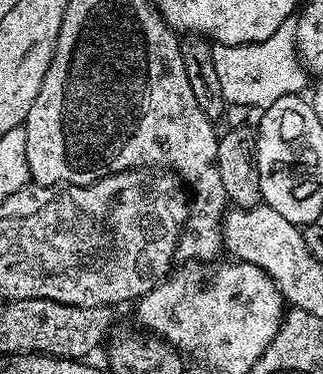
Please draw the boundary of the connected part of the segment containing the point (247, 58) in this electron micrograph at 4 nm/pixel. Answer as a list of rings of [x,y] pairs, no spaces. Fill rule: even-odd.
[[[293,17],[284,20],[272,36],[263,42],[249,42],[243,46],[215,45],[212,49],[212,64],[220,80],[220,92],[231,106],[265,108],[276,104],[283,94],[301,95],[307,89],[307,71],[298,61],[296,48],[296,21]]]

